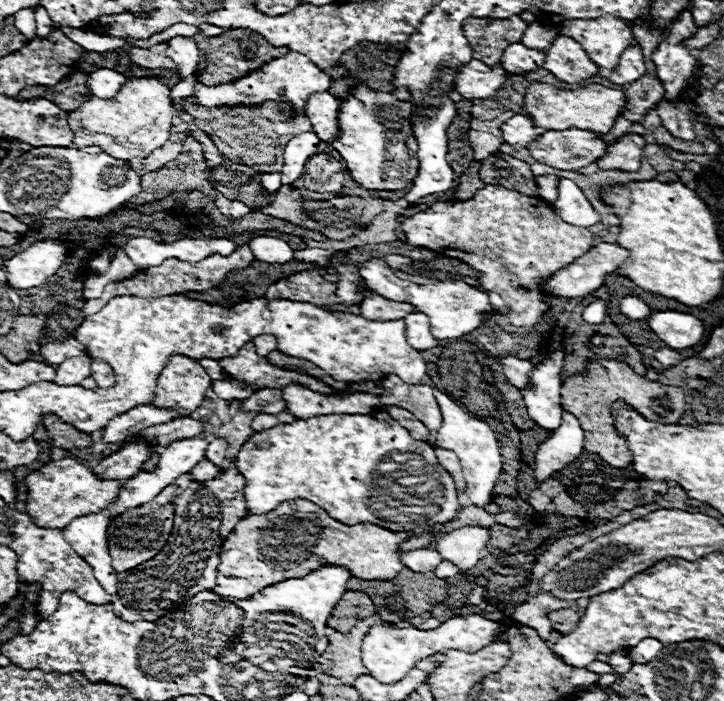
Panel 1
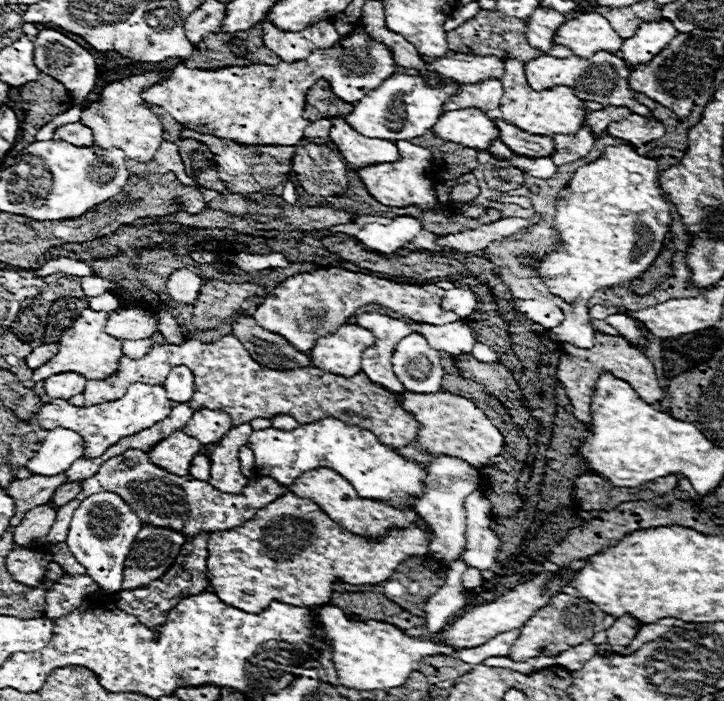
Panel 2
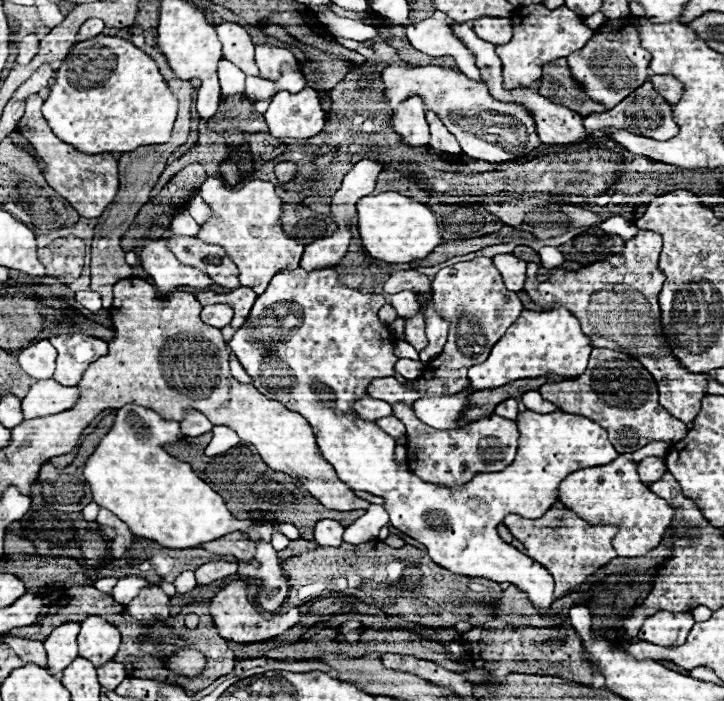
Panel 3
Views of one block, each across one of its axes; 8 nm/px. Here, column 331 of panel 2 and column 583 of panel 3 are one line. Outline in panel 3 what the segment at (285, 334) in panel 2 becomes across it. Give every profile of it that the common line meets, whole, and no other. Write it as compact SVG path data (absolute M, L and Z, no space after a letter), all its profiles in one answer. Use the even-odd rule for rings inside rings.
M640 230L638 236L626 242L624 252L608 256L606 260L588 264L578 272L562 268L542 270L540 264L530 262L524 282L524 292L532 302L550 310L556 306L568 308L580 322L586 336L598 336L592 346L626 352L638 360L654 376L660 390L660 404L678 420L692 422L700 412L700 400L706 396L708 374L692 374L682 368L680 360L666 344L658 294L666 276L658 270L662 238L656 232ZM542 276L542 278L540 278ZM636 292L644 296L636 296Z

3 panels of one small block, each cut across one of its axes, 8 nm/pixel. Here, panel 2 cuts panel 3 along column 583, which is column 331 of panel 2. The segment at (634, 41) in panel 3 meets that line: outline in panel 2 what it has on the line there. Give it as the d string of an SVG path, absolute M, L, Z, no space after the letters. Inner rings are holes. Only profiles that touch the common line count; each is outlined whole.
M358 24L352 36L342 38L342 42L330 50L314 50L306 60L300 62L280 62L276 66L266 64L250 64L250 66L228 66L222 70L190 70L184 64L178 64L172 70L172 78L154 84L144 92L144 100L162 106L174 120L184 124L190 130L212 134L218 138L228 138L238 144L276 144L276 146L296 146L302 140L302 132L308 126L308 120L302 118L306 92L316 84L316 80L326 78L330 88L336 96L344 98L346 102L358 102L366 92L378 88L390 74L394 74L394 60L392 52L384 46L374 42Z

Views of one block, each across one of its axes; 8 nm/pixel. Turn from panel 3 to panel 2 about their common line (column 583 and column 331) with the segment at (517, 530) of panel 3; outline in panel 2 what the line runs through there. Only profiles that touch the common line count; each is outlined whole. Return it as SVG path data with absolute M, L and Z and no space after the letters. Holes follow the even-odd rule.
M286 492L286 496L280 496L278 500L274 500L272 504L268 504L266 508L258 510L256 514L258 518L242 524L242 528L232 528L230 532L214 532L210 534L208 538L208 576L210 576L210 590L224 602L224 604L230 604L238 610L244 610L244 612L250 612L250 614L258 614L262 612L264 608L270 606L272 600L280 600L280 602L286 602L286 604L294 604L294 606L322 606L322 604L328 604L330 602L330 586L340 580L340 582L346 582L346 584L380 584L380 582L386 582L402 562L406 562L408 558L412 556L424 556L428 554L428 536L426 532L420 528L420 526L410 526L410 528L404 528L404 530L398 530L398 528L392 528L384 538L378 538L378 540L366 540L366 536L354 536L352 532L346 532L346 528L334 524L334 520L330 520L330 516L326 516L326 512L320 510L320 506L316 506L312 500L308 498L300 498L300 496L294 496L292 492Z

